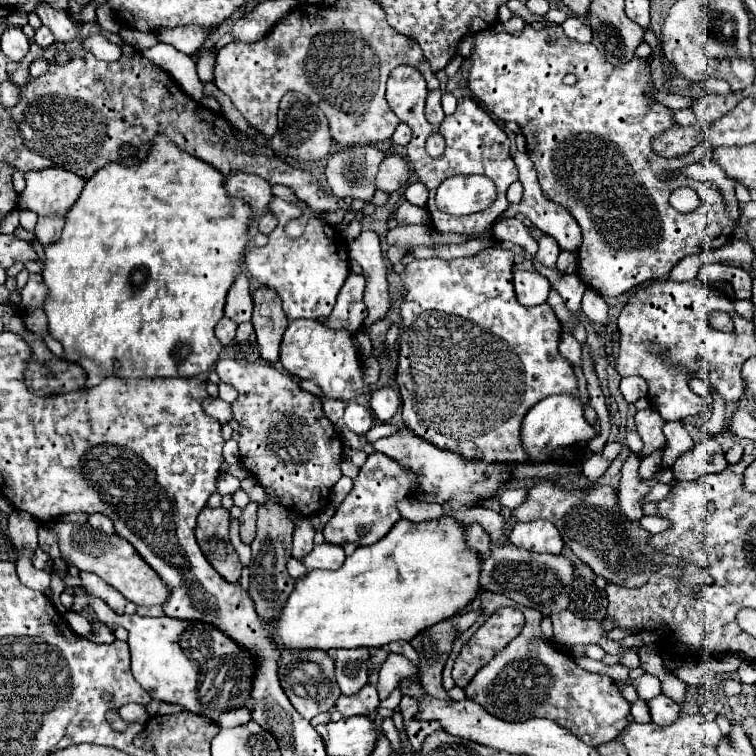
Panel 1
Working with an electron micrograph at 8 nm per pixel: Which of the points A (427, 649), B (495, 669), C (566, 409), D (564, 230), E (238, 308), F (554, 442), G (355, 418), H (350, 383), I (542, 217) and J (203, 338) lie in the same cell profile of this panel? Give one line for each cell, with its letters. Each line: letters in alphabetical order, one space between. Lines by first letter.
A
B
C F
D I
E
G
H
J

